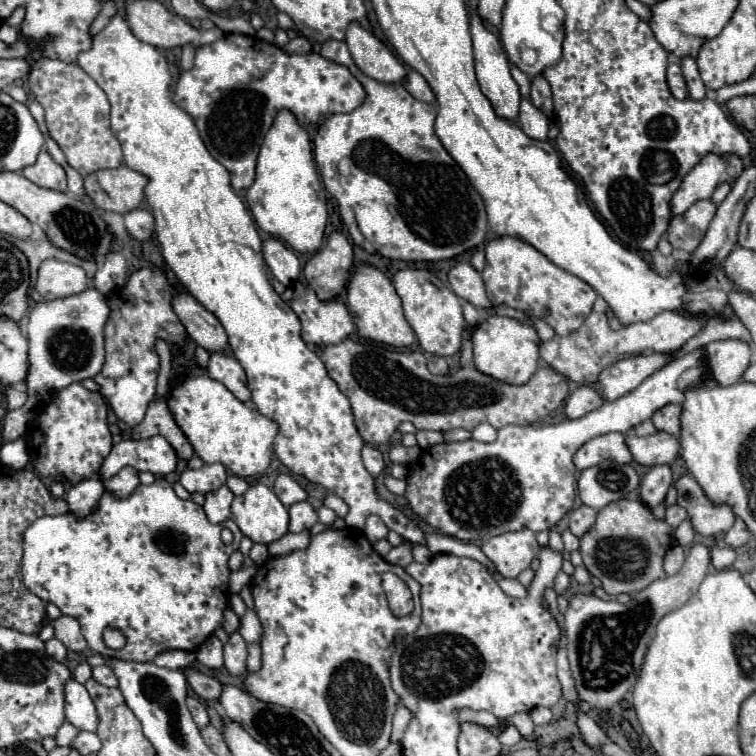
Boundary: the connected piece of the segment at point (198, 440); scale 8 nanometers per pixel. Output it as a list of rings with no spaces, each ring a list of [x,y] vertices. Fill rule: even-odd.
[[[209,375],[189,377],[169,395],[169,409],[177,425],[191,441],[195,453],[205,463],[221,463],[237,477],[251,477],[263,473],[273,457],[273,439],[277,423],[261,415],[253,405],[239,401],[223,383]]]

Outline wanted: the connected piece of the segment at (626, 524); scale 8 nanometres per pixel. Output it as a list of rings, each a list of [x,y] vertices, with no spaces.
[[[621,499],[609,503],[597,513],[595,525],[581,537],[581,555],[585,567],[603,583],[609,595],[641,591],[655,579],[663,579],[663,557],[673,545],[673,527],[653,517],[641,501]]]

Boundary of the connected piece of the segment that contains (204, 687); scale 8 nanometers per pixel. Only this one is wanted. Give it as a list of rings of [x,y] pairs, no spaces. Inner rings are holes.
[[[193,667],[185,669],[185,675],[187,675],[187,681],[189,681],[191,689],[193,689],[201,699],[205,699],[207,703],[215,703],[215,701],[219,699],[223,685],[221,685],[217,679],[209,677],[209,675],[201,673],[199,669],[193,669]]]

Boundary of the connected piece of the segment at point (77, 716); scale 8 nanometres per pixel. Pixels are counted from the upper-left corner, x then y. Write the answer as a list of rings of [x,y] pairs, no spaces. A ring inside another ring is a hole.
[[[69,679],[65,683],[65,719],[81,731],[97,729],[97,711],[85,685]]]

